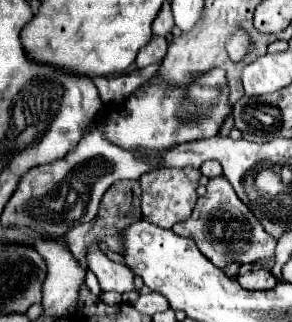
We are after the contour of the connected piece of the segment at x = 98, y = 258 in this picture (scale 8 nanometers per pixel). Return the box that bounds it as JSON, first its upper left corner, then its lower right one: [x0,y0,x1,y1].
[87,246,133,292]

